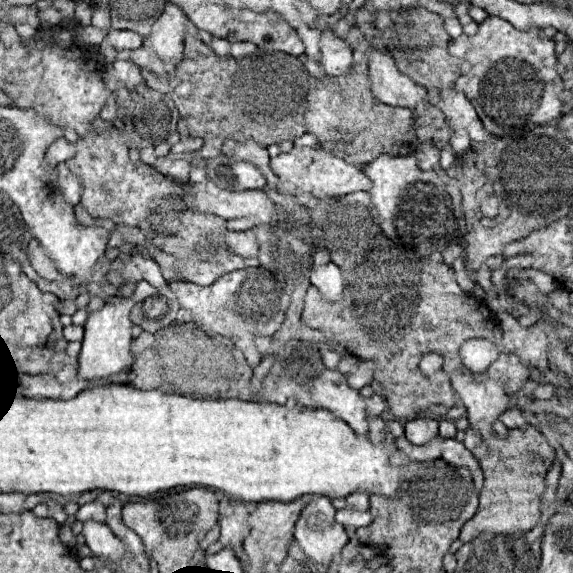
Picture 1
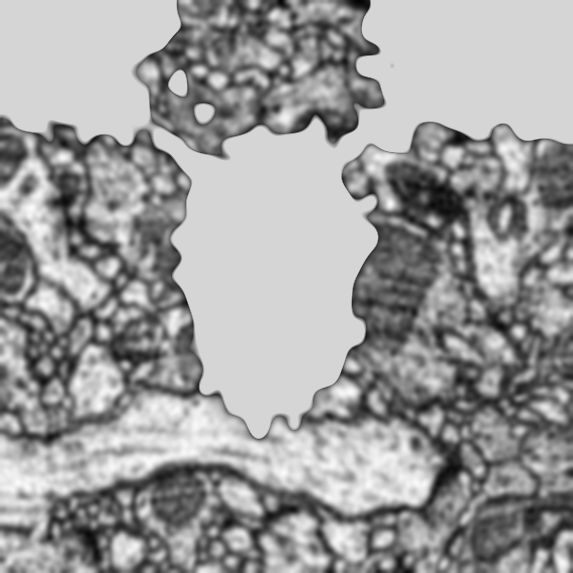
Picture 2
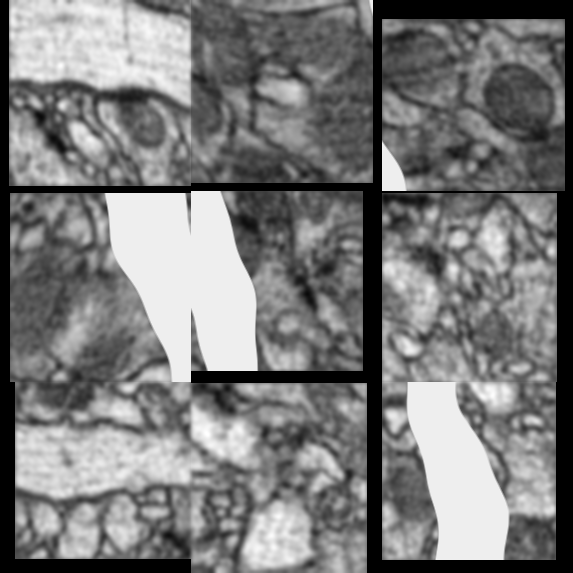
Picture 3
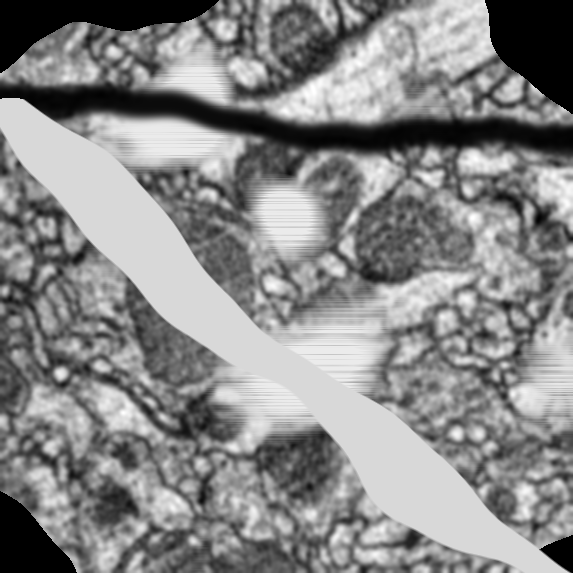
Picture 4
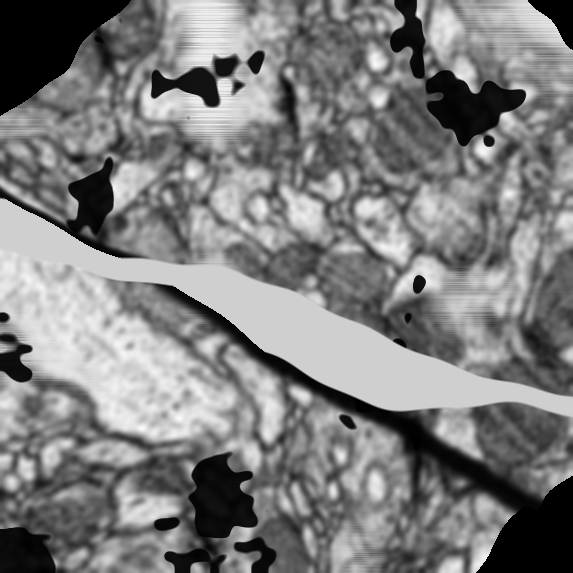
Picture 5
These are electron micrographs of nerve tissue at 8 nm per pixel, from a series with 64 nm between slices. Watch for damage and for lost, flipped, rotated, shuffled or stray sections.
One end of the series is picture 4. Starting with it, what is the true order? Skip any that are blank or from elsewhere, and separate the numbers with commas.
4, 2, 3, 1, 5

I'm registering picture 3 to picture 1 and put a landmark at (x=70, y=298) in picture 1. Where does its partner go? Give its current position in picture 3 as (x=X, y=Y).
(x=225, y=489)

